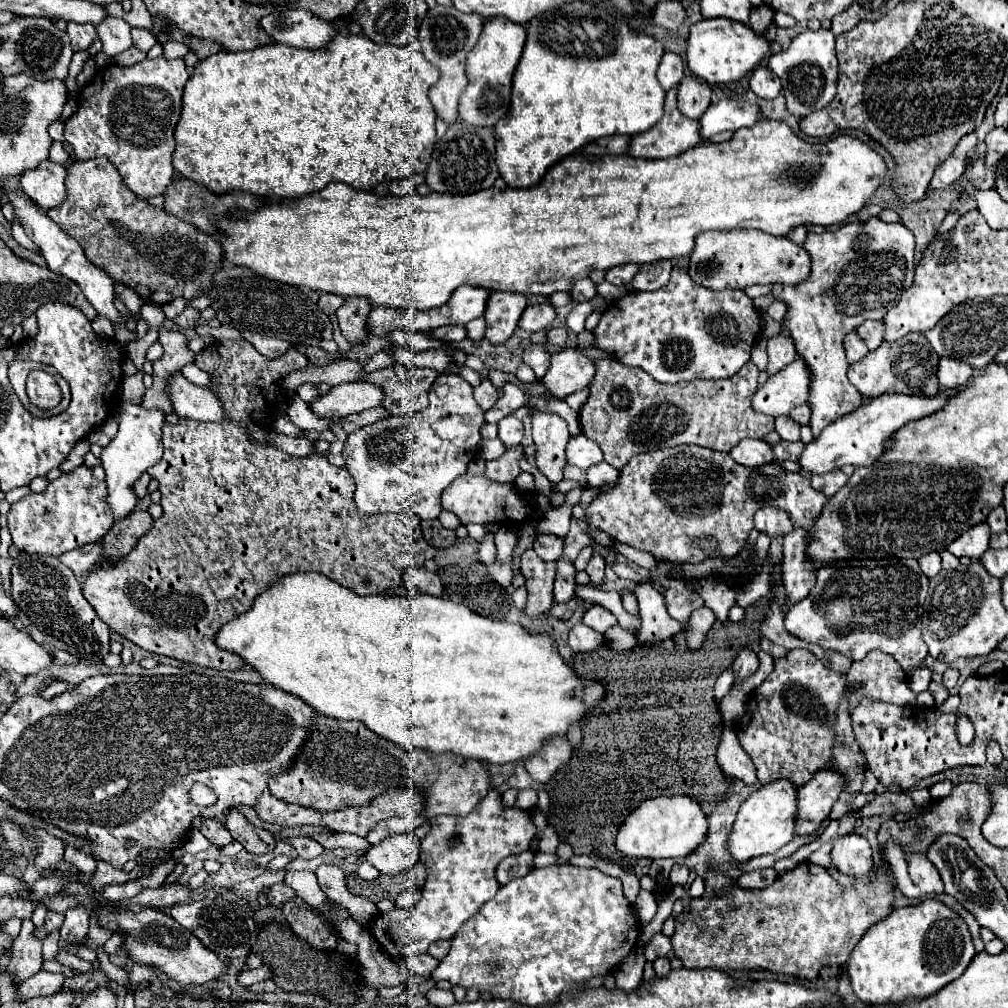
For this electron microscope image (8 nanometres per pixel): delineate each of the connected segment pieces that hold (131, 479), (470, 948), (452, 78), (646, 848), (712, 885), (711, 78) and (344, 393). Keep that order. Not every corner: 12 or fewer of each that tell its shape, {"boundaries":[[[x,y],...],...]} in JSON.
{"boundaries":[[[119,403],[101,451],[115,521],[137,505],[131,485],[163,457],[165,415]],[[551,865],[499,887],[433,979],[527,1007],[633,951],[623,883]],[[427,11],[417,39],[441,71],[429,89],[437,117],[459,123],[465,59],[483,19]],[[643,801],[621,823],[625,857],[689,855],[707,833],[697,801]],[[709,865],[675,917],[685,969],[817,981],[893,911],[887,867]],[[731,19],[689,31],[687,65],[707,83],[737,83],[771,41]],[[341,383],[312,404],[317,417],[339,421],[381,407],[383,389]]]}

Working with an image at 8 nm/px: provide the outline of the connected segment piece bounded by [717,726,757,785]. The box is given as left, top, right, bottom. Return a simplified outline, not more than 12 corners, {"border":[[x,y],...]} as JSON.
{"border":[[723,727],[717,761],[725,775],[747,785],[757,781],[755,765],[735,730]]}

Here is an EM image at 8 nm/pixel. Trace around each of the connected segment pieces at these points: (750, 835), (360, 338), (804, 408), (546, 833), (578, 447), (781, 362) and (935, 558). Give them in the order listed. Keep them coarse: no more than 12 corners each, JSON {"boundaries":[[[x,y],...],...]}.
{"boundaries":[[[757,789],[737,813],[737,861],[775,853],[795,837],[799,789]],[[347,297],[339,327],[353,345],[365,343],[371,301]],[[809,403],[793,409],[789,417],[799,425],[809,423]],[[547,823],[541,831],[539,851],[553,853],[559,845],[559,835]],[[583,433],[569,439],[567,463],[589,469],[603,461],[595,441]],[[781,333],[767,345],[767,377],[797,359],[789,335]],[[939,553],[919,559],[921,571],[931,579],[941,571]]]}

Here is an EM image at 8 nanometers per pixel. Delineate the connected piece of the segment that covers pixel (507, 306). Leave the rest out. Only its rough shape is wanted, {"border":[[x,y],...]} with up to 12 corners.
{"border":[[491,293],[491,343],[505,343],[527,307],[521,293]]}

